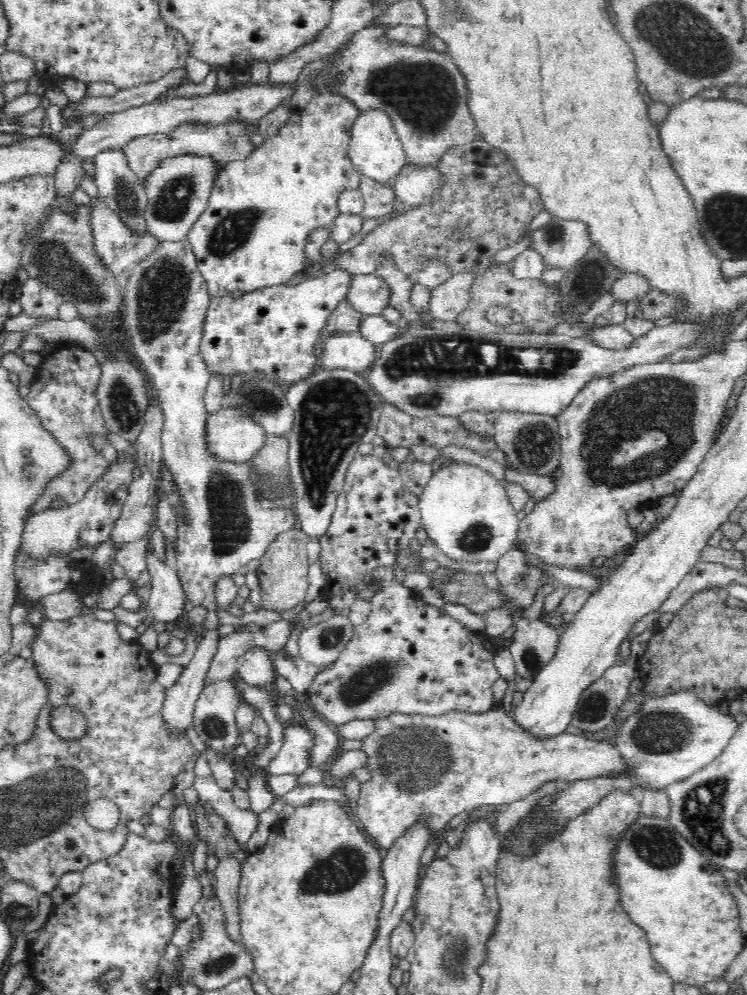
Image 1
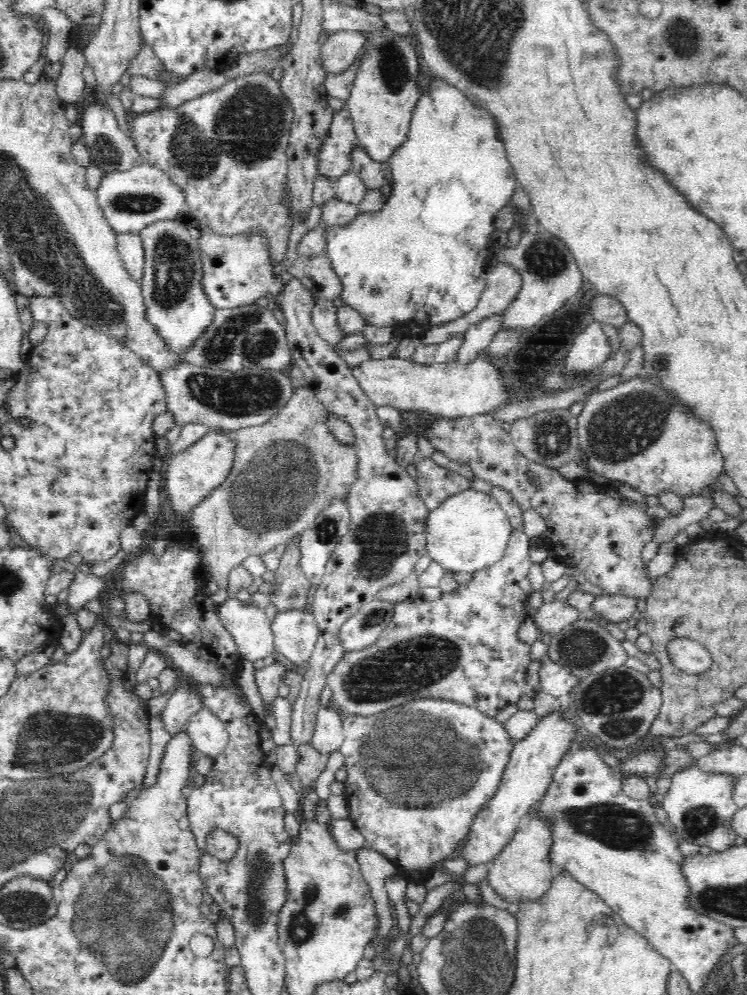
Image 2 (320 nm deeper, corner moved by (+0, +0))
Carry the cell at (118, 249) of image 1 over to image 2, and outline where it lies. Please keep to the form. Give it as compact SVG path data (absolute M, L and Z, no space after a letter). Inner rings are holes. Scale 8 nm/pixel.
M116 233L116 246L122 265L133 279L139 281L145 266L145 253L141 234Z

